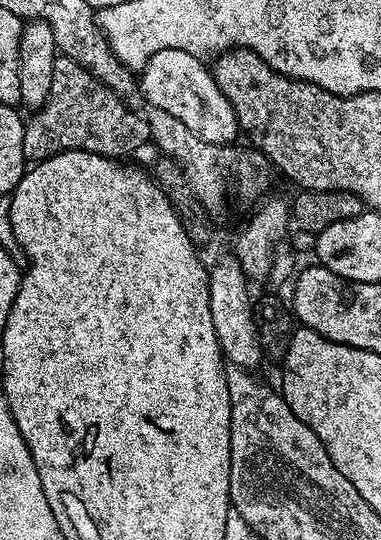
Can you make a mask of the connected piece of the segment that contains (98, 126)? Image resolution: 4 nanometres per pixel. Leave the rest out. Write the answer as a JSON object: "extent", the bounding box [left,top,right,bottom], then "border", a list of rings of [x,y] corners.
{"extent":[24,56,150,162],"border":[[[59,56],[56,60],[56,64],[52,64],[52,92],[48,92],[48,100],[43,106],[37,107],[33,111],[34,114],[24,125],[24,156],[28,160],[34,162],[43,162],[45,158],[51,158],[57,154],[63,154],[64,152],[72,152],[73,150],[83,150],[84,152],[92,152],[93,154],[99,154],[105,158],[117,158],[119,160],[129,159],[129,154],[134,154],[142,145],[147,145],[150,142],[150,125],[146,123],[145,117],[140,113],[137,114],[134,110],[129,110],[126,107],[127,103],[123,99],[118,97],[116,92],[112,92],[108,89],[103,82],[101,82],[96,76],[92,76],[88,71],[84,69],[80,64],[76,64],[76,60],[67,58],[65,56]]]}

